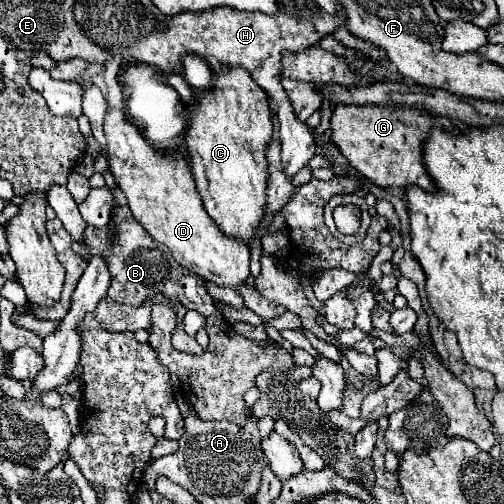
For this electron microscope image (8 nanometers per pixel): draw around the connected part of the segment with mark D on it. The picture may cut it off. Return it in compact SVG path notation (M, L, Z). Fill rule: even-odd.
M111 107L105 115L105 135L109 147L109 169L125 193L129 209L147 233L167 245L179 265L191 273L197 273L219 287L235 289L245 283L249 277L249 249L245 249L245 245L237 245L237 241L229 237L223 237L217 225L213 225L213 219L203 209L203 201L195 189L187 161L179 153L169 155L155 151L127 115Z

